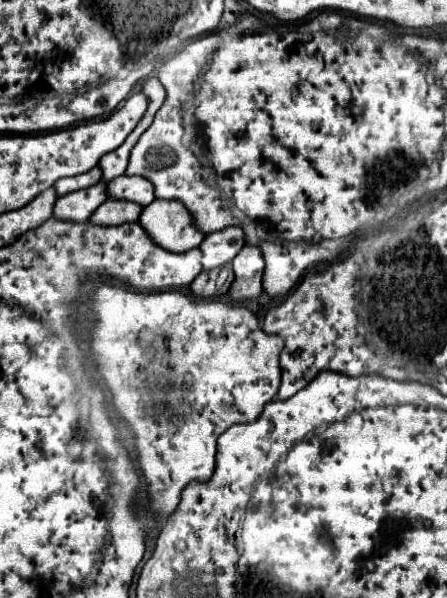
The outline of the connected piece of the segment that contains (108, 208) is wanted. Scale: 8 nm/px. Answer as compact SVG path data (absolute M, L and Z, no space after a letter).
M107 199L93 215L91 223L97 225L121 225L125 221L137 221L143 207L133 201L121 201L121 199Z

